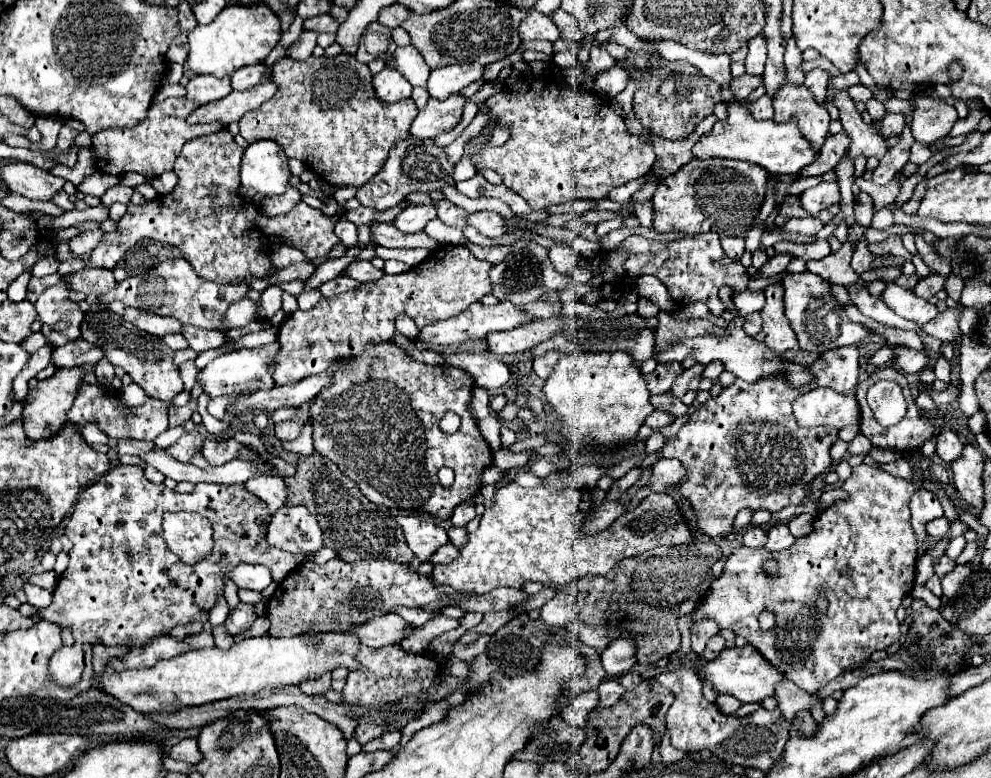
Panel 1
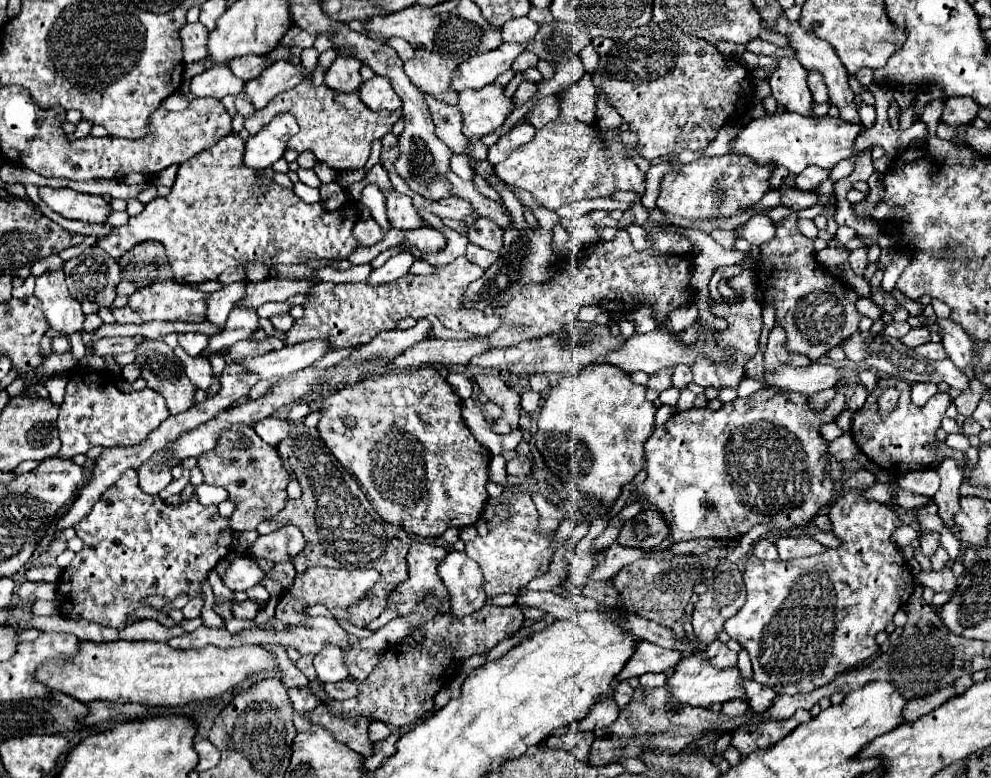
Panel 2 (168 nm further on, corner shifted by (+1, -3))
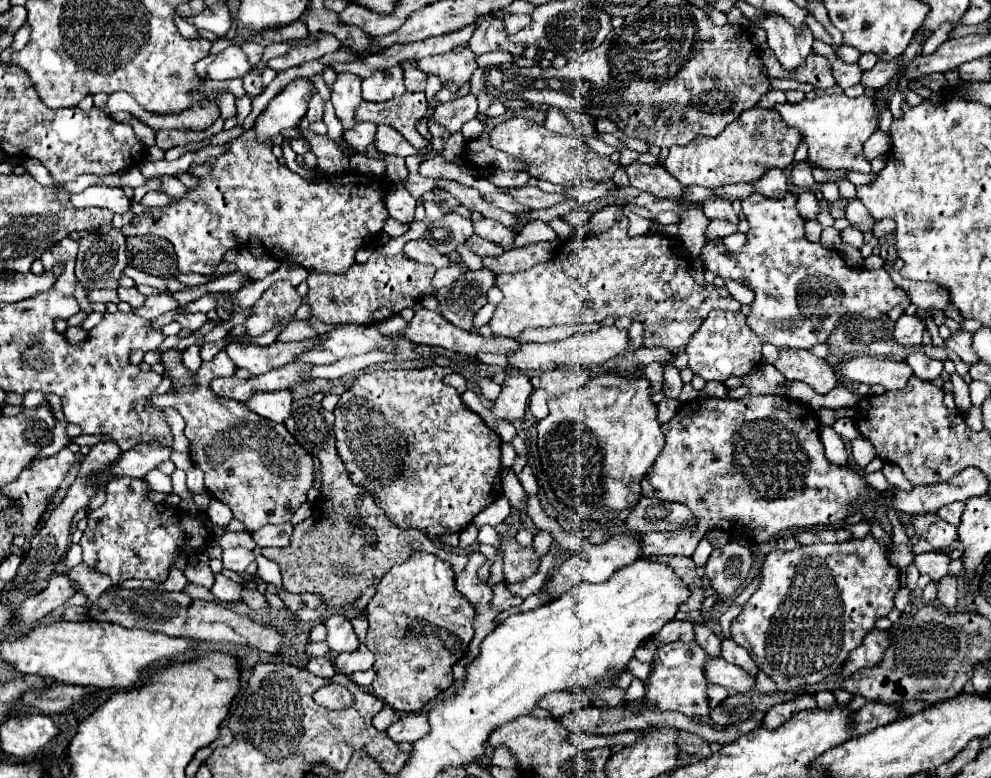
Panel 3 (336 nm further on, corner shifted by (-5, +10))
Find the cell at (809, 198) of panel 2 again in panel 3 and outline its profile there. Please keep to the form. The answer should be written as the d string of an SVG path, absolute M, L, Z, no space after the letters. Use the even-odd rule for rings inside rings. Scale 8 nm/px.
M780 168L768 170L768 174L764 174L764 178L758 178L756 182L752 182L754 192L762 194L764 198L782 198L788 194L788 178Z

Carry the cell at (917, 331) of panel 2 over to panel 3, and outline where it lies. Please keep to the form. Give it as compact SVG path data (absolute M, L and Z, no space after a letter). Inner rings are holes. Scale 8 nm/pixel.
M902 314L894 326L894 340L900 346L916 346L922 344L922 332L924 332L924 324L920 318Z

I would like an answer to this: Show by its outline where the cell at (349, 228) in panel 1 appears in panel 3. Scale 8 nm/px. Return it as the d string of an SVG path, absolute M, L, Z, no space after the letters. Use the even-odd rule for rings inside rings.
M388 218L386 224L384 224L384 232L386 232L388 236L392 236L392 238L402 236L402 234L406 234L408 230L410 230L410 224L400 224L400 222L396 222L394 218Z

